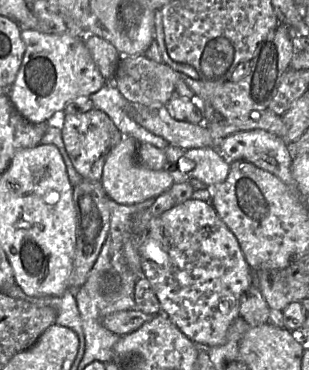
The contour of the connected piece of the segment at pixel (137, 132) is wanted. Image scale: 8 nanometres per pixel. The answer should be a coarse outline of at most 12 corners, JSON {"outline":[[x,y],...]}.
{"outline":[[107,81],[90,98],[122,136],[162,149],[166,140],[129,116],[132,103]]}

